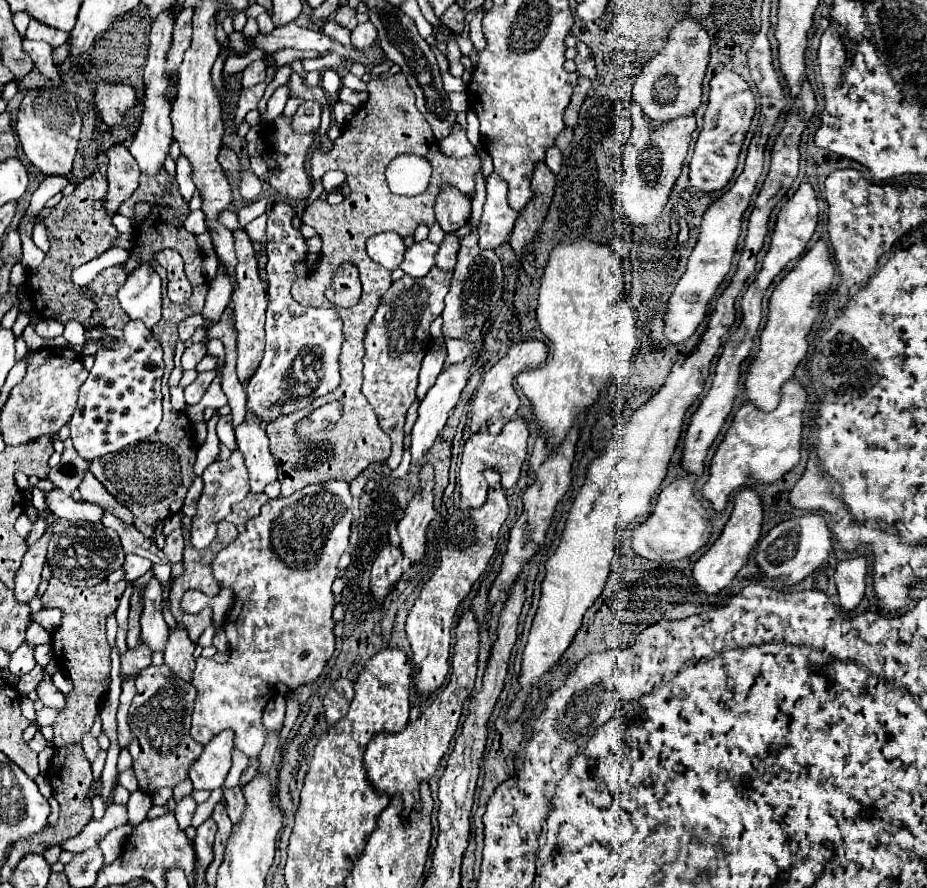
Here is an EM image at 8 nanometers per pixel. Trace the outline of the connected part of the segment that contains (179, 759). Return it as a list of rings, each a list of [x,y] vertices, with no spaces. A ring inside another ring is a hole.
[[[150,665],[136,679],[136,695],[130,705],[128,723],[134,733],[134,741],[128,745],[128,751],[134,759],[134,773],[140,785],[140,791],[152,795],[162,787],[176,787],[188,777],[188,767],[202,753],[200,743],[190,737],[190,715],[194,709],[194,685],[178,679],[166,665]]]

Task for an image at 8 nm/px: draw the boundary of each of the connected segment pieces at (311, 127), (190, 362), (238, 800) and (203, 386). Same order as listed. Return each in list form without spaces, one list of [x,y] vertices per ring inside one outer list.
[[[306,101],[298,107],[298,111],[292,117],[294,131],[318,131],[320,127],[320,105],[316,101]]]
[[[192,343],[182,355],[182,369],[194,369],[196,363],[206,355],[206,343]]]
[[[234,787],[234,789],[224,791],[224,799],[226,799],[226,811],[228,811],[230,821],[238,823],[242,811],[244,811],[244,805],[246,805],[244,795],[242,795],[242,787]]]
[[[206,371],[206,373],[198,373],[198,377],[184,389],[184,395],[186,395],[186,405],[196,405],[202,395],[206,393],[208,385],[212,383],[212,379],[216,377],[218,373],[216,371]]]

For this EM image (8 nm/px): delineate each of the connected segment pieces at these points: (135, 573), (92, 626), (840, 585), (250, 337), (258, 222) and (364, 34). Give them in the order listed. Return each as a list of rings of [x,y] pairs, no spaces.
[[[126,555],[126,561],[124,561],[126,581],[136,581],[144,573],[148,573],[150,569],[152,569],[152,561],[148,561],[144,557],[138,557],[138,555]]]
[[[50,579],[50,585],[42,595],[44,609],[62,611],[62,621],[52,637],[52,651],[60,671],[64,671],[74,683],[74,689],[66,697],[66,707],[58,711],[58,717],[52,723],[56,747],[78,743],[82,735],[92,729],[94,717],[100,709],[100,697],[104,693],[104,685],[110,675],[110,645],[106,641],[104,623],[106,617],[116,611],[124,589],[126,589],[126,581],[120,583],[102,581],[94,587],[84,589],[84,587],[64,585],[58,579]]]
[[[856,557],[838,563],[836,573],[836,591],[840,597],[840,609],[852,611],[864,597],[866,587],[866,557]]]
[[[234,231],[234,239],[236,239],[236,255],[238,255],[238,265],[236,265],[238,289],[232,293],[234,327],[238,331],[236,373],[239,381],[244,384],[254,375],[254,371],[258,369],[258,363],[261,362],[264,354],[264,325],[268,303],[266,303],[266,285],[258,277],[258,263],[256,263],[254,249],[252,249],[252,243],[250,243],[248,235],[242,233],[242,231]]]
[[[262,213],[260,217],[256,217],[256,219],[254,219],[246,229],[250,231],[252,239],[260,241],[260,239],[266,235],[266,213]]]
[[[370,21],[358,23],[356,29],[352,31],[352,45],[356,49],[364,51],[364,49],[368,49],[376,41],[376,37],[378,37],[378,31],[376,31],[376,27]]]

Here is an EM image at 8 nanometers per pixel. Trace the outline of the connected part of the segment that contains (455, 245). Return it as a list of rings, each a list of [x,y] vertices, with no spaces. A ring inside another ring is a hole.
[[[446,233],[438,253],[436,253],[436,267],[444,271],[452,271],[456,265],[456,253],[460,249],[460,239],[454,233]]]

